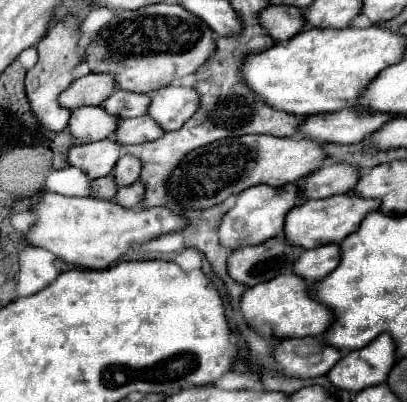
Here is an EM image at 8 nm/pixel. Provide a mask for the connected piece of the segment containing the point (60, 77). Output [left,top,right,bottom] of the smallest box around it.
[25,16,85,132]

